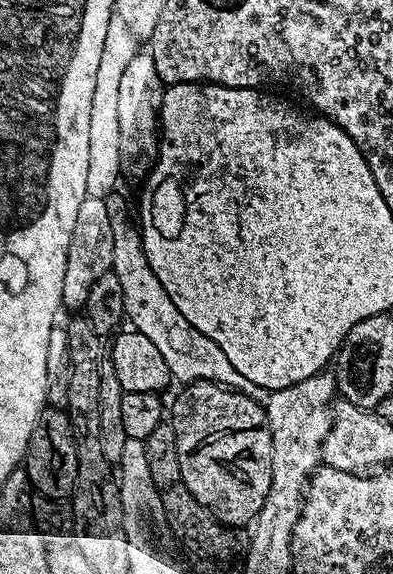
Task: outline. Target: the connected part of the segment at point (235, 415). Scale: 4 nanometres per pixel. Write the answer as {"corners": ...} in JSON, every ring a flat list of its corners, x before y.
{"corners":[[191,382,181,389,174,407,168,410,168,422,175,430,181,485,186,486,223,527,249,527,264,508,264,500,272,488,272,432,266,425,265,405,241,394,241,389,219,386,217,382]]}

